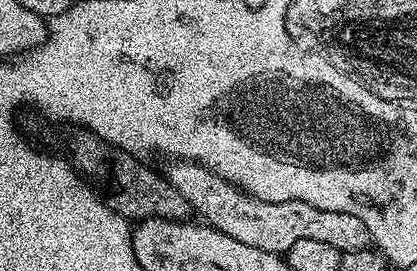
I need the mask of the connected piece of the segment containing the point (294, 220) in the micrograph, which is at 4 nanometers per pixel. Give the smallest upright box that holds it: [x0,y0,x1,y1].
[167,160,371,254]

